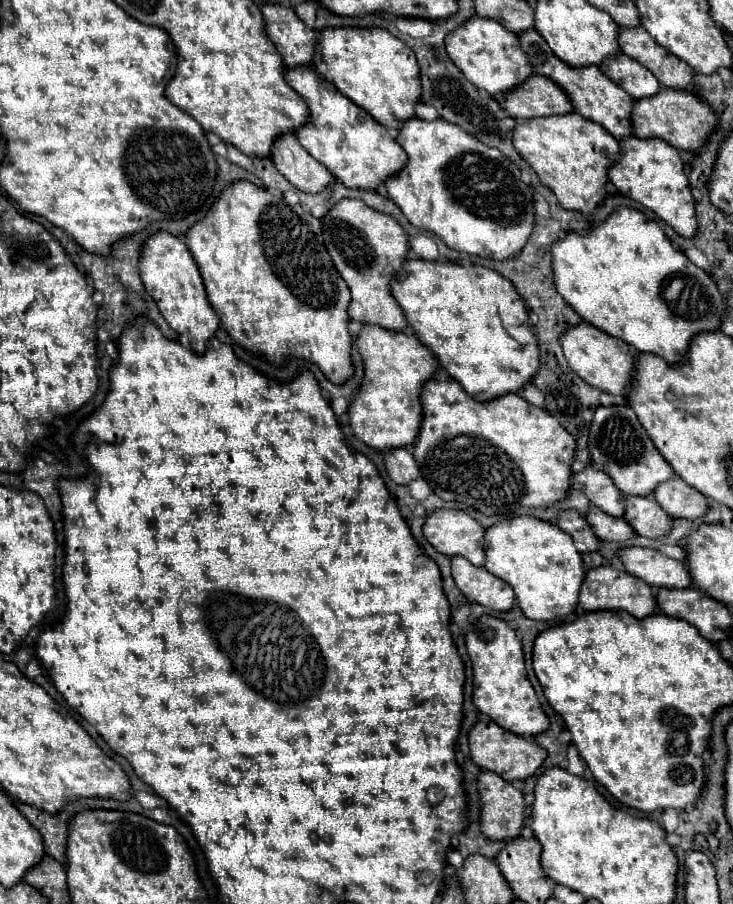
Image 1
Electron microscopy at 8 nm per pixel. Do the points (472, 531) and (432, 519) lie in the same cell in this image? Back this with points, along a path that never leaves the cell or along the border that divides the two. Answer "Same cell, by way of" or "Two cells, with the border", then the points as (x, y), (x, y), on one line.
Same cell, by way of (452, 526)

